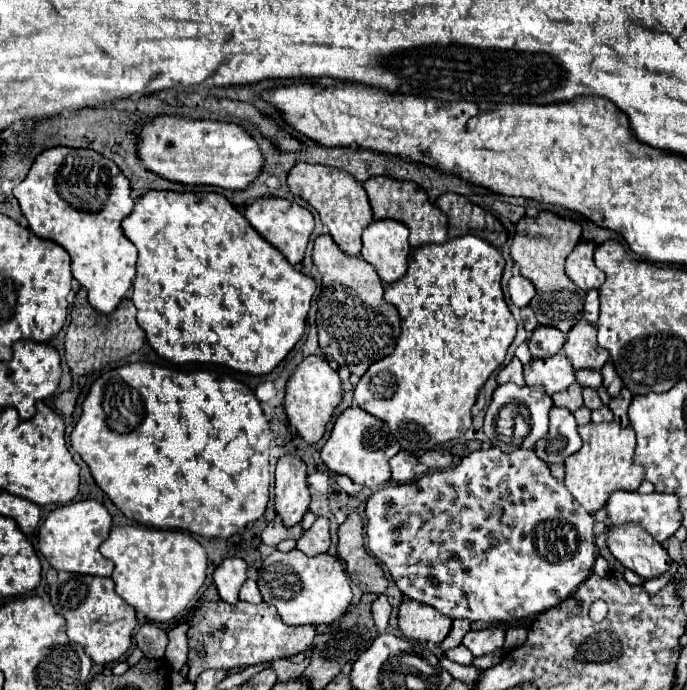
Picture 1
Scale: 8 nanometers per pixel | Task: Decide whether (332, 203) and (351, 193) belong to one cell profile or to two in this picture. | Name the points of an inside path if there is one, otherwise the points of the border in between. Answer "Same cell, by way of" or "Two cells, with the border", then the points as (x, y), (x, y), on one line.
Same cell, by way of (336, 196)

